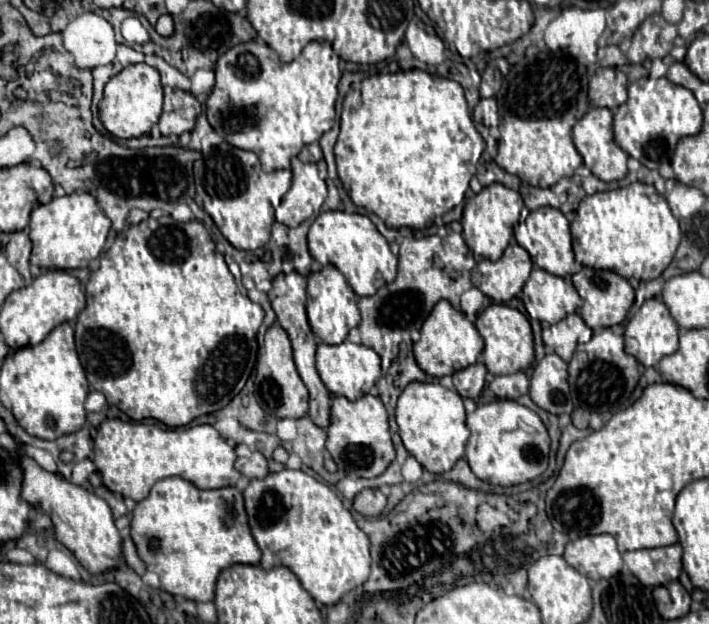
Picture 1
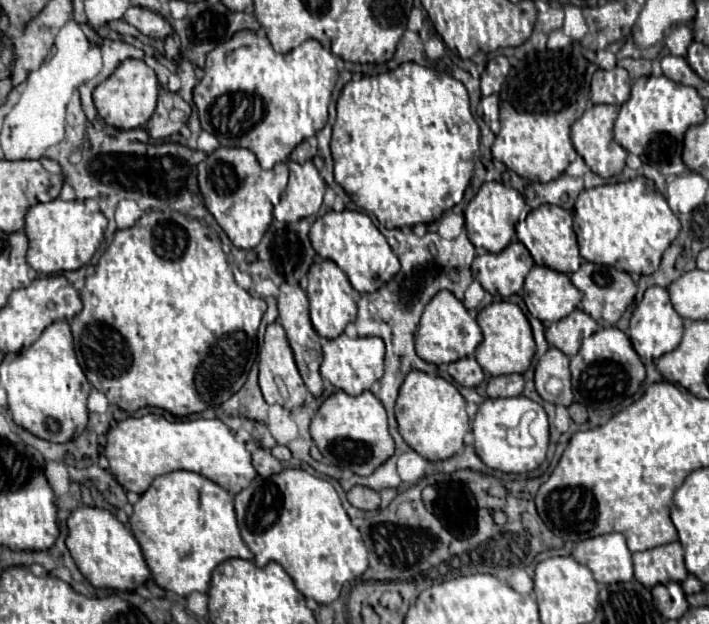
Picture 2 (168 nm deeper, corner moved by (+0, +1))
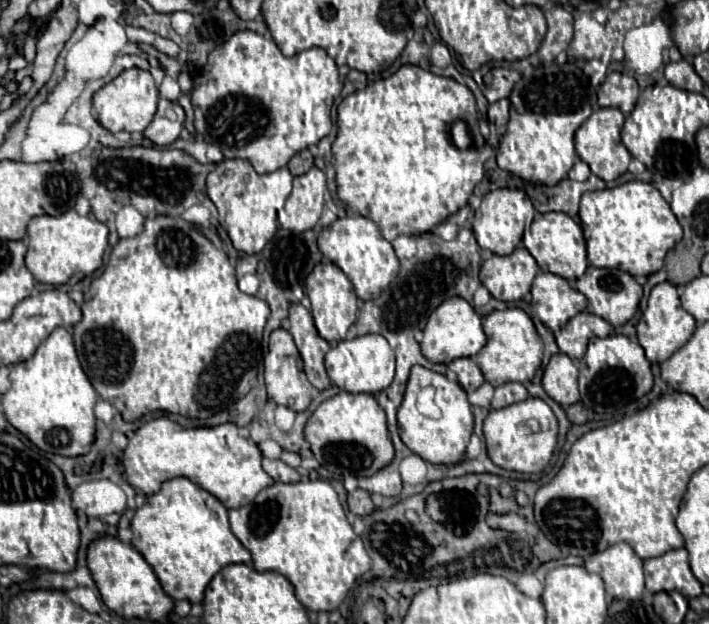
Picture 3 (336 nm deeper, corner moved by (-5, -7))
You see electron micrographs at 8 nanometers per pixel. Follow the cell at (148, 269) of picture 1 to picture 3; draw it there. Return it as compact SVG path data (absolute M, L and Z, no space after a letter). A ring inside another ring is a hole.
M152 216L146 218L144 230L138 236L132 238L122 238L112 254L110 260L104 268L104 274L100 278L94 278L90 284L90 290L84 294L82 302L82 320L74 326L74 342L76 342L76 352L80 358L80 364L94 386L94 390L100 394L100 398L108 400L126 422L134 422L140 418L140 414L148 414L154 410L164 410L170 414L182 414L188 418L210 418L232 404L236 404L240 398L244 398L256 384L256 374L258 374L258 364L262 362L262 330L264 324L270 316L270 308L264 300L256 296L248 296L238 290L236 282L236 272L228 262L226 252L222 252L218 246L214 246L198 226L186 222L186 220L176 220L170 216Z

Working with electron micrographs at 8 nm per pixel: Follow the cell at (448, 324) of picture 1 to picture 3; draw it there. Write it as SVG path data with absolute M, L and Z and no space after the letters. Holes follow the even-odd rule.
M450 298L442 302L428 318L423 338L420 342L421 351L430 362L450 364L456 358L470 358L476 356L486 344L486 334L482 330L480 316L464 298Z

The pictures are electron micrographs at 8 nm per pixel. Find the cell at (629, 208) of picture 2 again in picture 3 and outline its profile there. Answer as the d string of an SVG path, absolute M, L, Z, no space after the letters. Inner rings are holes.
M630 180L616 188L586 192L578 216L586 238L588 260L596 268L618 268L632 276L650 276L662 268L666 252L682 240L682 226L650 182Z

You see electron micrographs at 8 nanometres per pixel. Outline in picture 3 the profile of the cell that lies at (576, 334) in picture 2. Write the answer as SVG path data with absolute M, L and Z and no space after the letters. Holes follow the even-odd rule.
M580 312L568 320L556 334L556 342L560 352L568 354L572 360L580 360L588 346L590 338L607 337L612 332L612 326L590 312Z

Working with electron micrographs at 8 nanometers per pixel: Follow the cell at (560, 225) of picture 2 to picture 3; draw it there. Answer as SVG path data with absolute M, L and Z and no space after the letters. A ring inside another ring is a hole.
M548 212L548 214L542 214L538 220L534 220L530 228L524 232L523 244L538 260L538 266L544 272L552 272L566 280L576 280L588 268L586 242L582 236L582 228L564 212Z

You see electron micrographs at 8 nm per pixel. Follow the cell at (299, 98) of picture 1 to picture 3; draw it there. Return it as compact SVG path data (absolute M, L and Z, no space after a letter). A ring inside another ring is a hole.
M242 30L222 46L216 46L216 50L212 50L208 56L206 66L194 78L194 126L204 142L220 148L224 158L244 158L258 174L270 174L286 166L296 152L318 144L320 138L330 132L330 108L340 90L342 84L338 78L336 62L326 54L326 50L310 48L292 58L286 58L274 40L268 40L250 30Z

